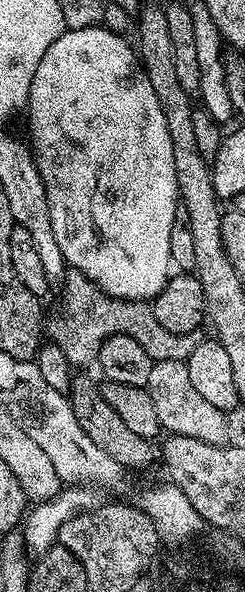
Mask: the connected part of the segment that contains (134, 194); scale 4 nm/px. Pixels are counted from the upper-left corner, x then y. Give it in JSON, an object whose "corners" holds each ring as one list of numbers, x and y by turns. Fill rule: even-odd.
{"corners":[[99,25,88,29,65,30,63,34,48,46,32,77,28,112,30,111,29,146,34,152,40,177,48,193,48,209,52,217,52,233,56,233,56,245,64,253,67,264,75,267,88,281,92,281,104,293,117,299,153,300,164,289,172,274,170,254,172,253,172,221,180,205,178,186,176,185,176,165,172,162,172,137,168,137,168,121,164,121,164,109,156,101,152,81,148,81,146,71,142,68,137,50,125,43,121,34,112,32,106,26]]}

